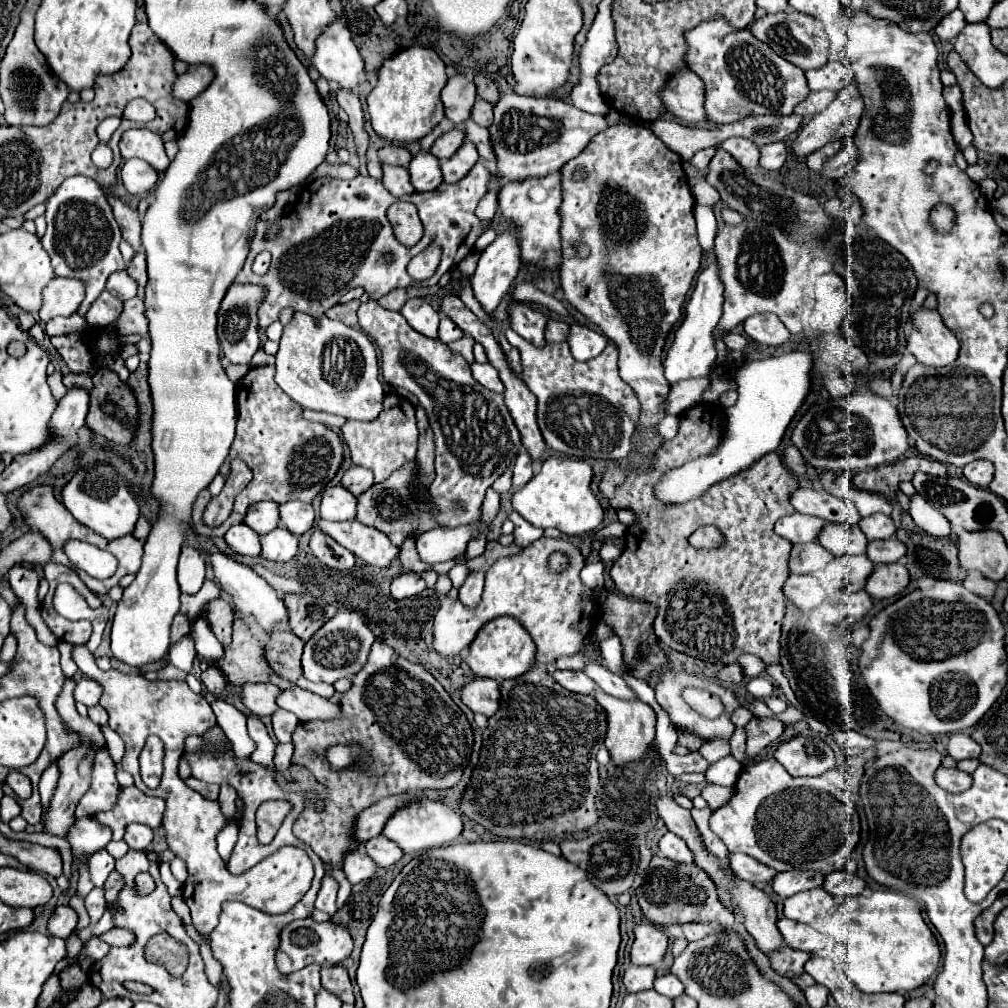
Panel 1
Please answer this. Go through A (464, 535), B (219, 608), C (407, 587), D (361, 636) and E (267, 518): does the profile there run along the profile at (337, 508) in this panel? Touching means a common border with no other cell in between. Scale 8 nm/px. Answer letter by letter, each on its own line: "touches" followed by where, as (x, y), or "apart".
A: apart
B: apart
C: apart
D: apart
E: apart

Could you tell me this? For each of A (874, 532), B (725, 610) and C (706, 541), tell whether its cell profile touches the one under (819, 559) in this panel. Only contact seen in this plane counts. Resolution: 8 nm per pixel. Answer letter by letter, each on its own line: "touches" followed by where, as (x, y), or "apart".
A: apart
B: touches (789, 557)
C: apart

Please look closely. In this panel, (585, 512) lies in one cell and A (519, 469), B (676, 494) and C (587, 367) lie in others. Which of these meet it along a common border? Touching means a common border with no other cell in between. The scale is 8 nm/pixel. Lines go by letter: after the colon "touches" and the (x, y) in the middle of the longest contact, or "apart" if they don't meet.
A: touches (526, 482)
B: apart
C: touches (570, 456)

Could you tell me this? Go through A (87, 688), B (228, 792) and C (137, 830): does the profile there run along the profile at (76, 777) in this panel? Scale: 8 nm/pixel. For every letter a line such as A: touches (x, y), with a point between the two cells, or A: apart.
A: touches (73, 693)
B: apart
C: apart

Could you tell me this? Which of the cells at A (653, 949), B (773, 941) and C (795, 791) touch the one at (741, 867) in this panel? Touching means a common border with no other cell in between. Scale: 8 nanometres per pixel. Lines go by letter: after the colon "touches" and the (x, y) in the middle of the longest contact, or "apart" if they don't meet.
A: apart
B: touches (744, 880)
C: touches (754, 859)

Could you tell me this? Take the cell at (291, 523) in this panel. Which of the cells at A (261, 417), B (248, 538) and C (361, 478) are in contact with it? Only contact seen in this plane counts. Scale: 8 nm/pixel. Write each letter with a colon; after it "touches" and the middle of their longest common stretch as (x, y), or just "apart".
A: touches (296, 500)
B: apart
C: apart

